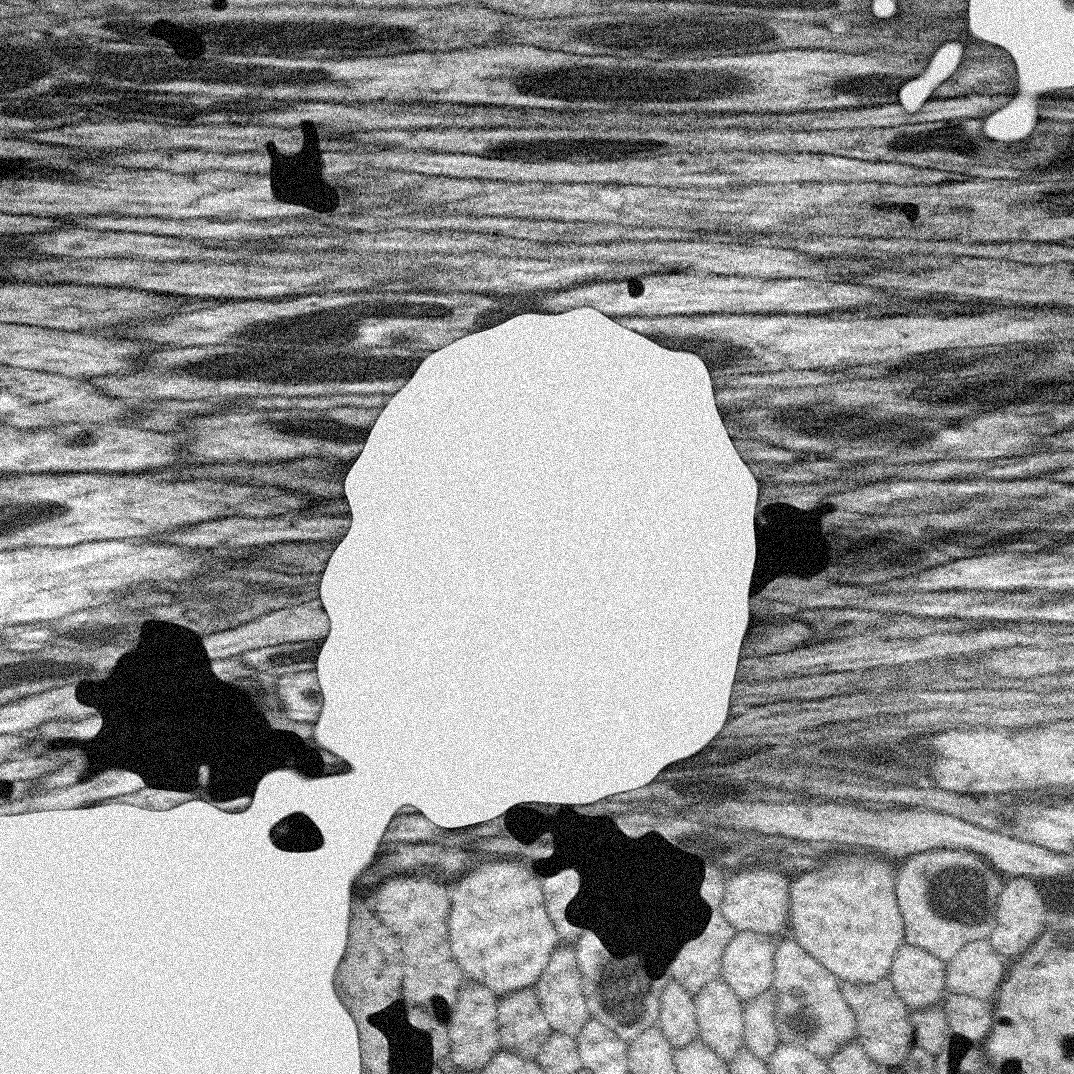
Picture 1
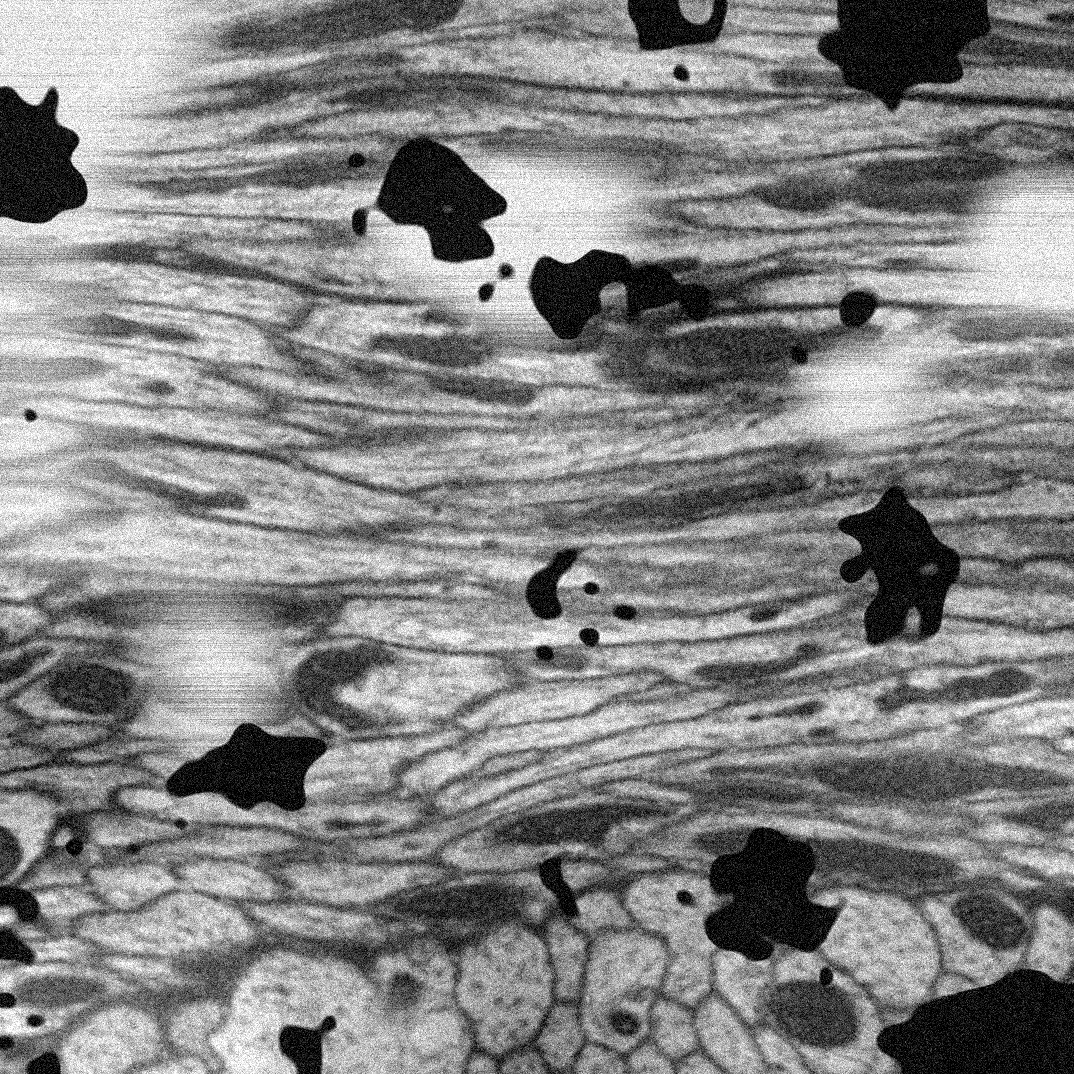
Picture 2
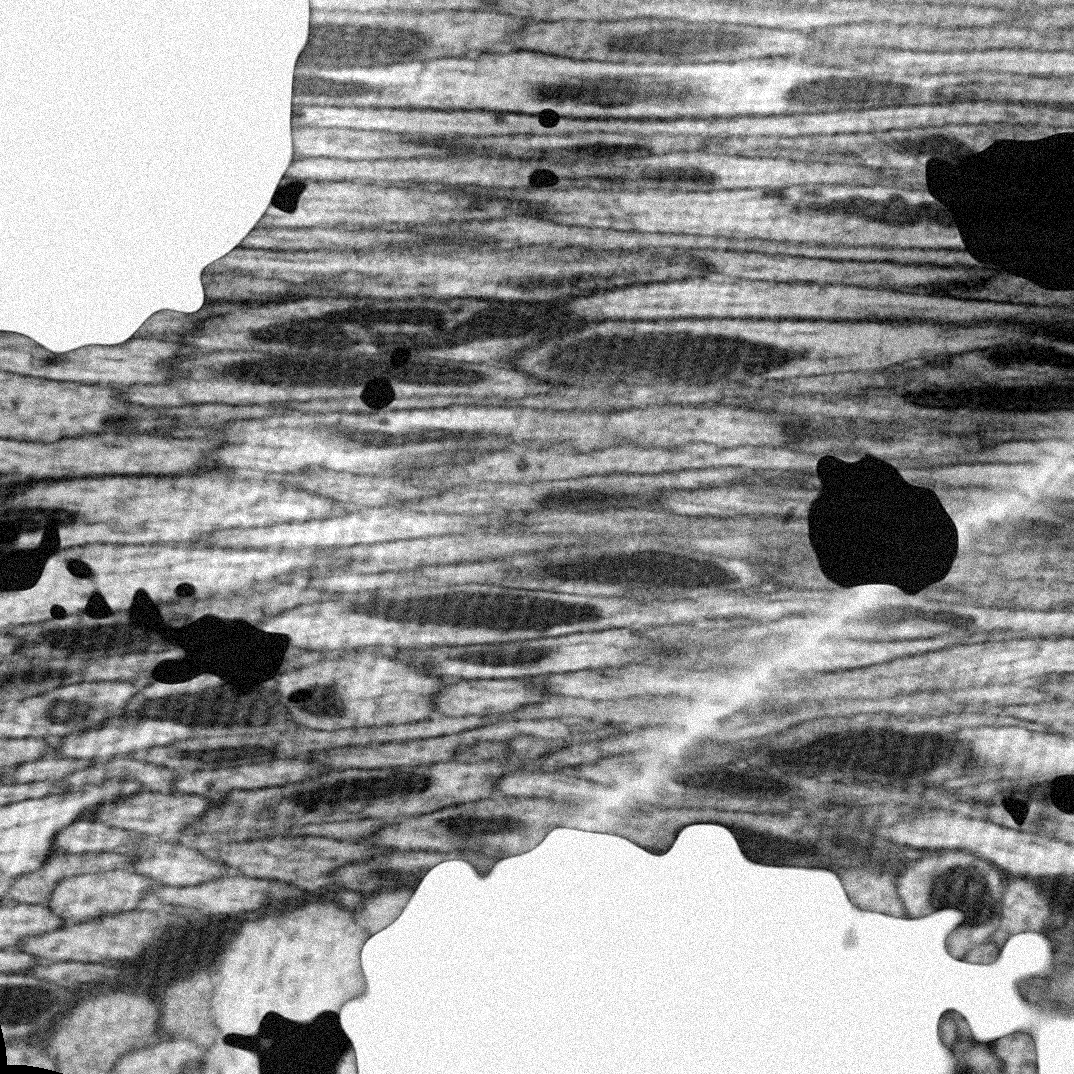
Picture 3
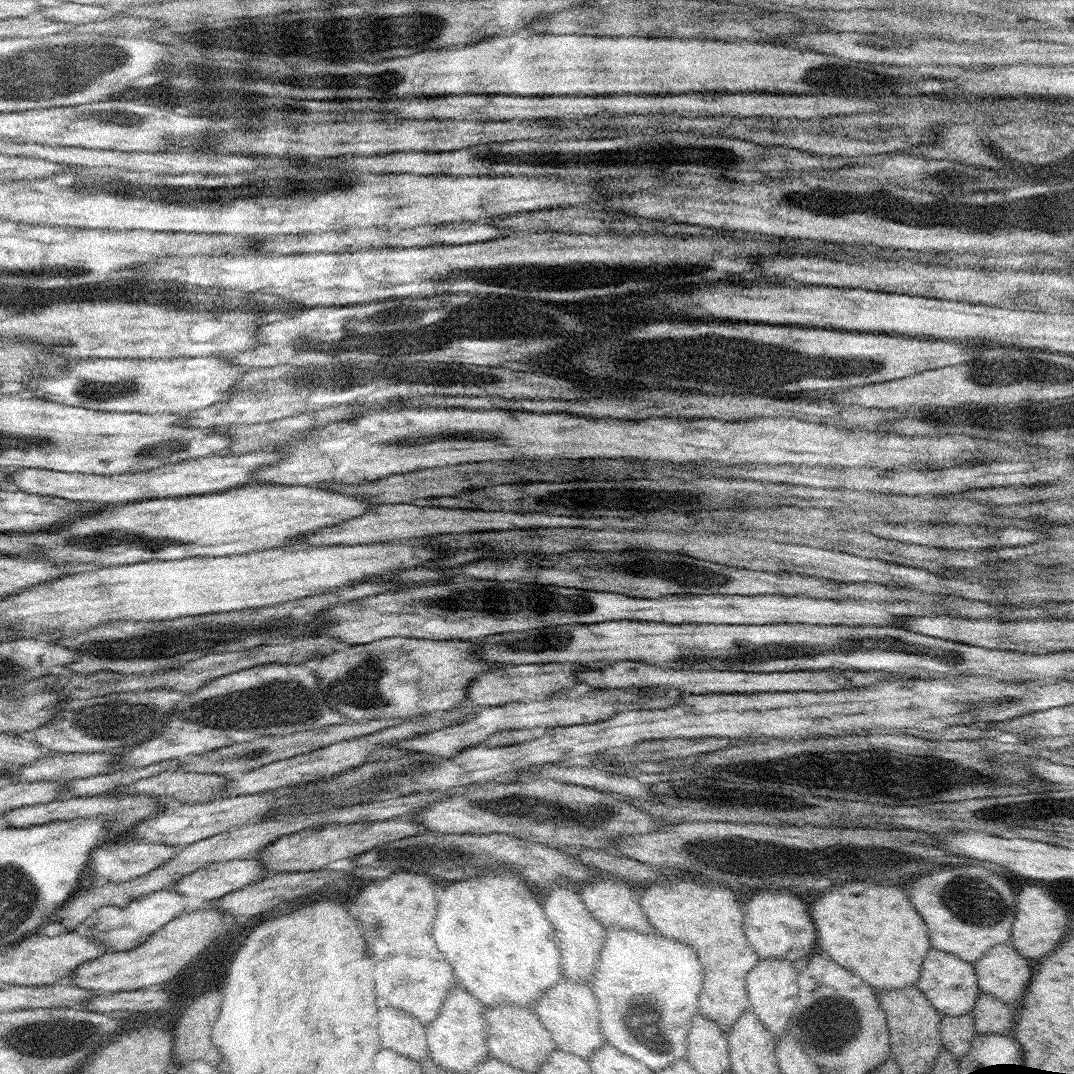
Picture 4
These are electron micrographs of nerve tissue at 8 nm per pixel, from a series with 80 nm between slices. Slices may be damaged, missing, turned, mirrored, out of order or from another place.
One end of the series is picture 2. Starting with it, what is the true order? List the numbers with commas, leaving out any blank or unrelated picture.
2, 4, 3, 1

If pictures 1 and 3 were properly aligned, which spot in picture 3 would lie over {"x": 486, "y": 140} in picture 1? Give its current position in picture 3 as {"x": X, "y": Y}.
{"x": 478, "y": 146}

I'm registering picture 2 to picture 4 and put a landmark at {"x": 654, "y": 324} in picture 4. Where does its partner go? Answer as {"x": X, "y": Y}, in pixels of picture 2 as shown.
{"x": 652, "y": 325}

